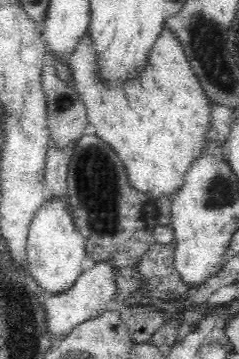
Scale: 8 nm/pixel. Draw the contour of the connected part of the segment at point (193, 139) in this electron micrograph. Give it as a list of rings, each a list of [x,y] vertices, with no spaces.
[[[164,26],[154,41],[153,48],[146,56],[143,66],[121,81],[106,81],[102,77],[101,61],[96,51],[96,43],[88,32],[82,35],[70,51],[64,56],[68,66],[73,89],[81,96],[87,110],[89,130],[108,143],[122,159],[130,183],[154,200],[168,196],[181,185],[184,173],[190,162],[196,158],[203,142],[212,129],[210,125],[211,101],[202,88],[200,79],[186,58],[182,43],[177,34]]]

